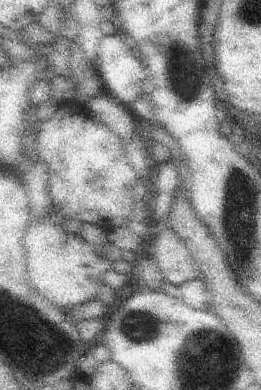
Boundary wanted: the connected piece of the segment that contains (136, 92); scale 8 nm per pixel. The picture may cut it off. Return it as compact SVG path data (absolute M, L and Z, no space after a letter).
M103 36L96 64L104 87L122 104L133 103L144 94L143 85L149 74L142 60L125 44L123 36Z

